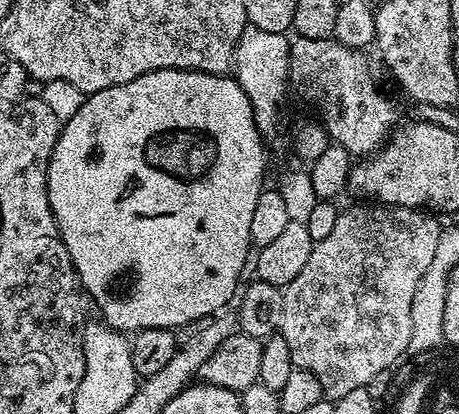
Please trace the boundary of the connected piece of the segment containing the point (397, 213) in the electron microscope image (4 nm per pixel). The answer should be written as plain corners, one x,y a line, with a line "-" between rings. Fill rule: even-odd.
366,206
370,208
350,208
347,212
343,211
339,215
336,227
333,228
332,234
328,234
328,238
317,241
312,250
312,255
308,258
307,264
304,265
304,270
300,270
300,274
296,274
296,278
292,278
292,282
284,289
282,293
282,317
280,318
280,334
284,338
284,342
288,342
288,350
292,350
292,362
295,368
303,368
313,374
320,382
323,393
327,397
337,398
344,394
349,394
351,390
357,388
365,388
368,382
372,382
372,378
376,378
376,374
380,374
380,370
385,368
393,369
394,363
401,358
402,355
407,355
410,347
410,335
412,334
412,297
416,295
416,286
420,286
420,282
424,278
424,274
428,274
428,266
432,262
432,257
436,254
436,242
440,242
440,234
442,233
443,225
438,224
439,217
431,214
426,210
419,210
417,208
399,208
397,206

